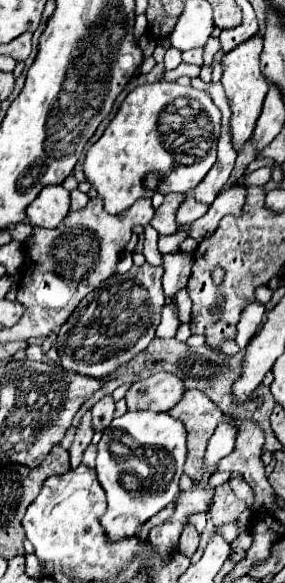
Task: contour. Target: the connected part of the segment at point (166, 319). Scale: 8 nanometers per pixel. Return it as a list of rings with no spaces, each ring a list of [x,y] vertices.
[[[164,306],[161,312],[161,324],[157,326],[157,338],[174,337],[181,323],[169,306]]]

